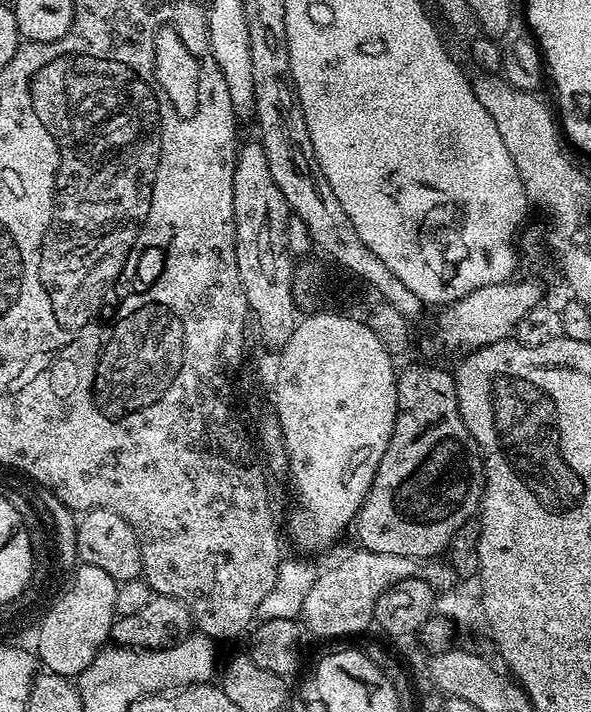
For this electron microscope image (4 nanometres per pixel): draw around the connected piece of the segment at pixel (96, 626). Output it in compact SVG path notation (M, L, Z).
M98 566L71 573L70 583L57 597L55 612L50 612L46 625L38 626L39 663L51 664L57 672L75 672L77 676L90 666L96 653L109 643L112 624L117 620L114 606L117 583L106 570L98 570Z

